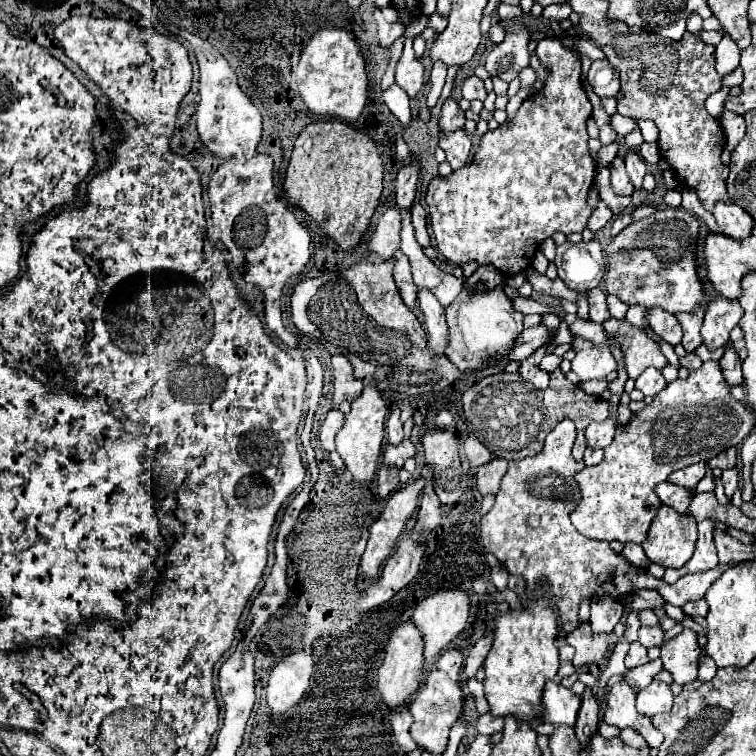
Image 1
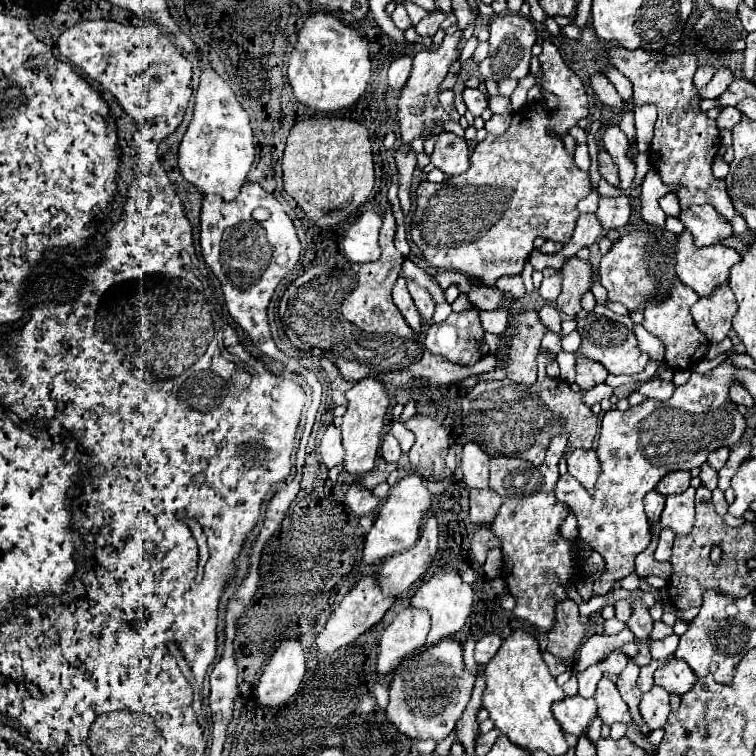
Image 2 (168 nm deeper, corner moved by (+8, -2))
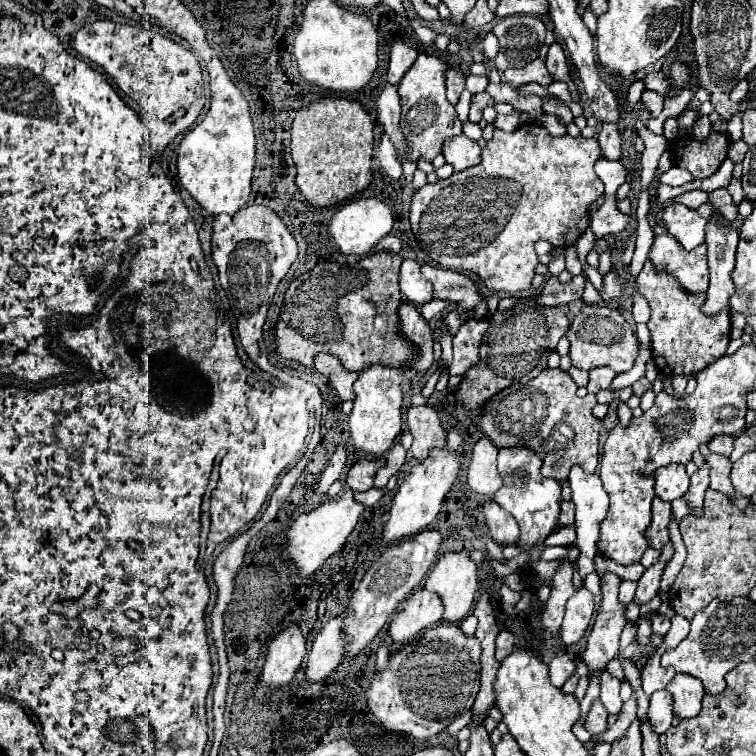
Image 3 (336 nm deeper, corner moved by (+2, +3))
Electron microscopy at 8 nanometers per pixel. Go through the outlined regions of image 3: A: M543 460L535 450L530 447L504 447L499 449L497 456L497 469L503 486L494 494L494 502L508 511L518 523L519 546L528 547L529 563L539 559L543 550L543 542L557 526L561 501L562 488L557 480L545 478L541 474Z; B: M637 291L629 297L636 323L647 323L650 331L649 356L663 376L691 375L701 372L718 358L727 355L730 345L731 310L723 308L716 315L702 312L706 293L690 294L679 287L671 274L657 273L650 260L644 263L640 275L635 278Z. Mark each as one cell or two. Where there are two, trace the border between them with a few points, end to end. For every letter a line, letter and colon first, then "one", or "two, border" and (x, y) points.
A: one
B: two, border (637, 290), (648, 305), (649, 314), (647, 322)

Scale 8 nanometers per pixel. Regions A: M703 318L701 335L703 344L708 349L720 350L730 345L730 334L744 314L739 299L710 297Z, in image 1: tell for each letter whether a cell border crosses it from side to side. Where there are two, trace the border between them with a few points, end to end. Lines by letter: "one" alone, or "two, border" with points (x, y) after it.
A: one

